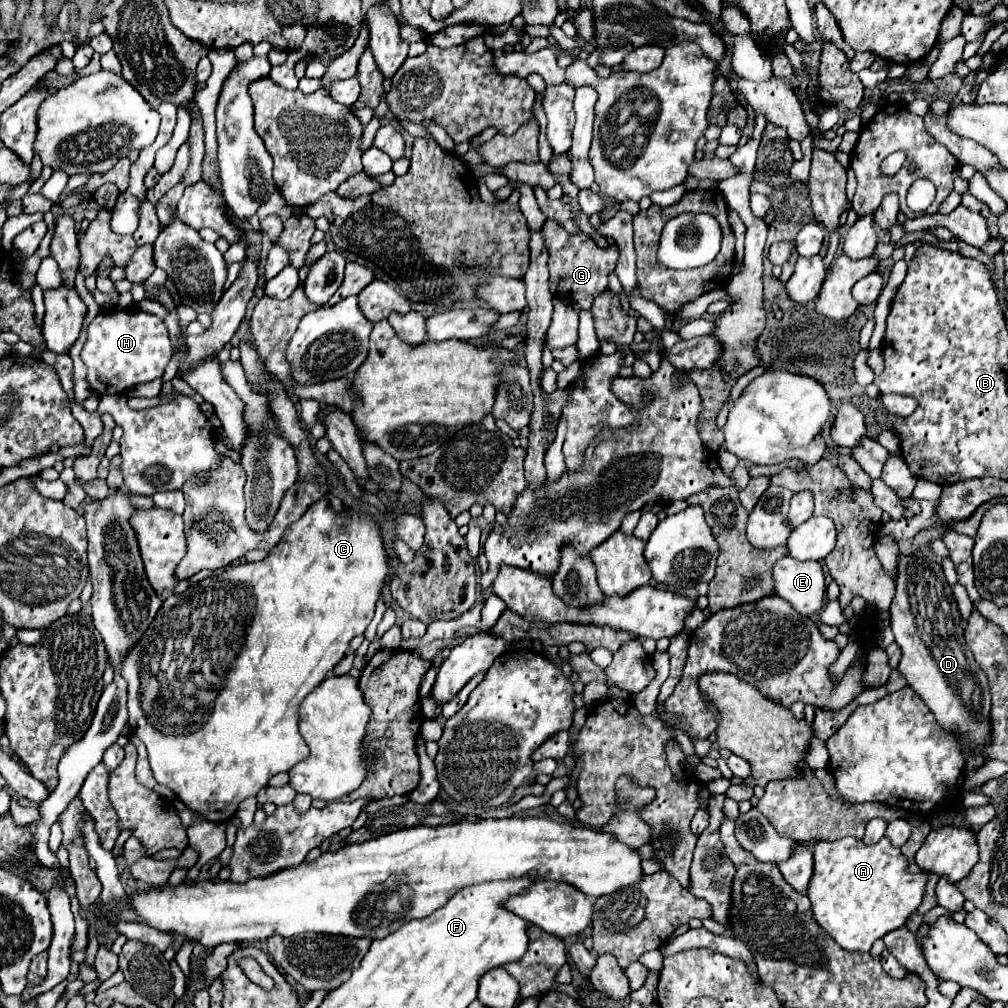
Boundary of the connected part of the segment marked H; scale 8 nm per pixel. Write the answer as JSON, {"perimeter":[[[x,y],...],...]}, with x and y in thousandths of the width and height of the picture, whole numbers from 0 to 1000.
{"perimeter":[[[140,308],[98,310],[86,325],[86,337],[80,347],[80,357],[86,363],[86,377],[96,391],[120,391],[134,381],[160,375],[168,355],[170,339],[166,337],[162,317]]]}

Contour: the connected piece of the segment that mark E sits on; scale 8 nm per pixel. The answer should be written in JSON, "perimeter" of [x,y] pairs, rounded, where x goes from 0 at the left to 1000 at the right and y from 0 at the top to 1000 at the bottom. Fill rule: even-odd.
{"perimeter":[[[785,552],[773,556],[767,563],[769,589],[783,595],[787,603],[805,611],[818,599],[818,569],[813,558],[795,558]]]}

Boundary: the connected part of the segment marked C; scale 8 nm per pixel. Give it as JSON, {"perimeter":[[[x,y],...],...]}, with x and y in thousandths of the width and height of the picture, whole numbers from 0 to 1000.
{"perimeter":[[[314,496],[303,506],[303,510],[295,518],[291,518],[283,526],[279,538],[261,556],[215,565],[203,575],[189,579],[184,587],[170,589],[158,603],[154,615],[150,617],[142,633],[130,645],[126,645],[120,659],[120,671],[124,673],[128,687],[126,718],[130,720],[132,728],[136,728],[146,740],[152,772],[158,778],[170,782],[180,792],[180,796],[191,806],[203,810],[209,815],[211,813],[223,815],[225,812],[231,812],[231,808],[235,806],[237,798],[243,792],[255,790],[255,786],[265,780],[269,770],[277,766],[285,766],[289,760],[303,754],[307,750],[307,740],[303,738],[297,726],[297,700],[303,694],[303,690],[311,683],[314,683],[324,673],[324,669],[340,655],[340,651],[346,645],[346,637],[352,631],[360,629],[364,619],[370,615],[372,599],[378,593],[378,585],[386,571],[386,562],[388,560],[386,560],[386,552],[382,550],[378,522],[370,512],[348,504],[340,504],[338,508],[334,508],[326,500],[326,496]]]}

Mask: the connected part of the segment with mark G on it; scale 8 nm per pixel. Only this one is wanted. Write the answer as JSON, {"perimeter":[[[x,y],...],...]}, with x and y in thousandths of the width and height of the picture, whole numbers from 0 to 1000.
{"perimeter":[[[541,218],[537,226],[541,244],[545,248],[545,272],[547,272],[547,290],[566,300],[566,304],[574,310],[578,306],[586,306],[586,296],[602,286],[602,272],[610,266],[614,248],[610,242],[604,246],[594,246],[582,232],[563,232],[553,220]]]}

